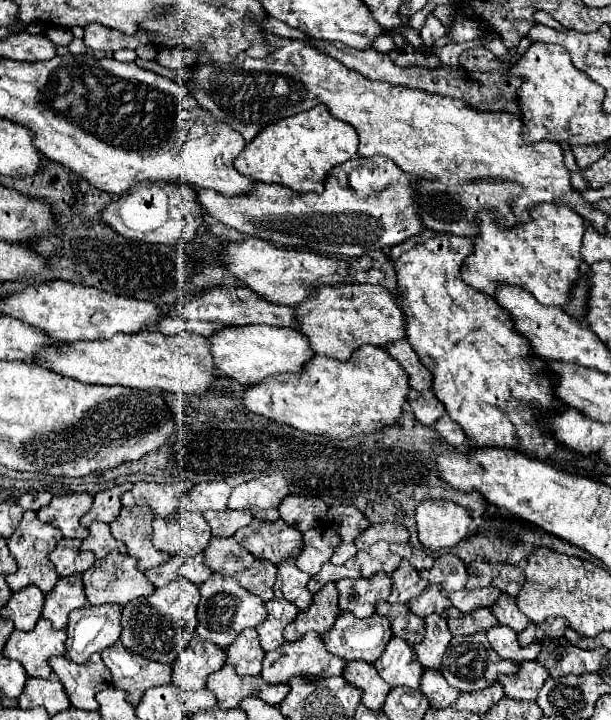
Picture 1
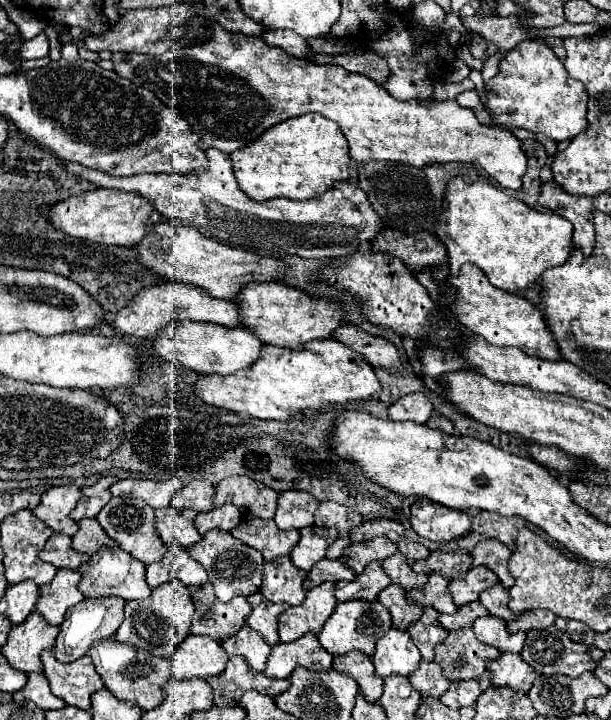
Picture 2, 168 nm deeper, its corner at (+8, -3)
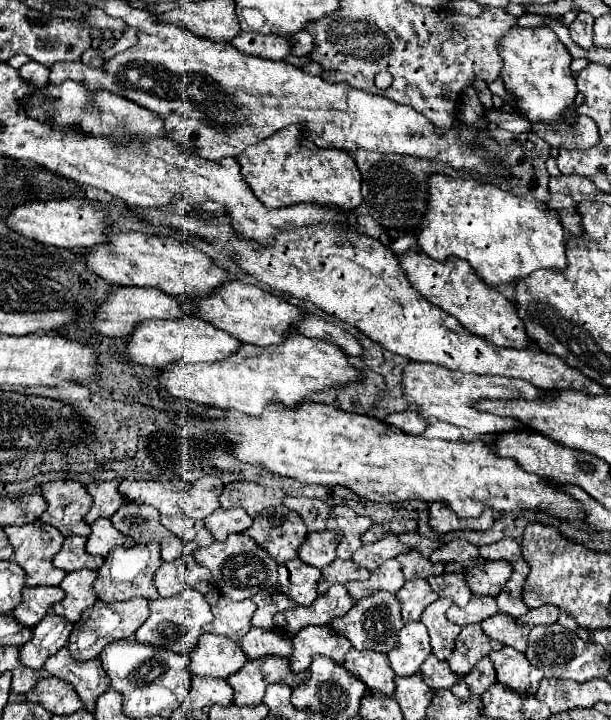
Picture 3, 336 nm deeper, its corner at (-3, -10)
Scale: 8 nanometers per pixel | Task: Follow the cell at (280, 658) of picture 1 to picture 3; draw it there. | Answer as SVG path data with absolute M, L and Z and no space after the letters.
M329 625L303 627L303 631L299 631L293 637L291 669L295 673L305 671L307 665L311 663L313 655L327 655L333 661L343 663L349 649L351 649L351 643L345 637L335 635Z

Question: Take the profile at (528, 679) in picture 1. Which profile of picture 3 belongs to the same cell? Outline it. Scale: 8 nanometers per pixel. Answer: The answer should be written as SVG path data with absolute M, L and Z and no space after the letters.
M503 647L499 651L491 651L489 657L495 665L499 683L515 691L535 695L539 681L543 679L543 671L531 667L531 663L527 663L527 657L523 653L519 653L513 647Z

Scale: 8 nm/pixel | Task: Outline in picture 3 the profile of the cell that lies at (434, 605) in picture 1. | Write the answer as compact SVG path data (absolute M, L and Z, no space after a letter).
M447 563L443 575L429 579L431 587L441 587L439 595L441 597L451 597L455 605L465 607L467 601L471 599L471 589L467 589L463 567L459 563Z

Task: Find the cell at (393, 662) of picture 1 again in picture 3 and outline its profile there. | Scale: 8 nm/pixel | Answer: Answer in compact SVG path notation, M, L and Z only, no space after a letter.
M411 621L403 625L397 637L397 645L387 655L395 675L405 677L419 673L419 667L429 653L431 653L431 645L429 645L427 627L421 621Z

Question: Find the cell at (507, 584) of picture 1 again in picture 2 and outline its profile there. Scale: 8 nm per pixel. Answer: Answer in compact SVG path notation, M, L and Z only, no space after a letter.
M482 540L476 544L476 548L472 550L472 566L486 566L490 568L498 578L500 584L504 588L512 588L514 580L508 572L508 560L512 556L512 550L508 546L504 546L498 540Z

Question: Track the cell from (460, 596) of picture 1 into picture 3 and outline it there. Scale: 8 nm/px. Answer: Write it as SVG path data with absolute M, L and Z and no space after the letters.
M503 559L483 561L481 565L469 567L465 571L465 579L467 579L467 585L475 597L483 597L483 595L495 597L505 587L511 573L513 573L511 563L507 563Z

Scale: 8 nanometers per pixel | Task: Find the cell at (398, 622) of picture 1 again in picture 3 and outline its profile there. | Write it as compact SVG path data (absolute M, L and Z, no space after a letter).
M411 579L397 591L397 597L403 607L403 621L419 621L427 605L431 605L439 595L429 587L425 579Z

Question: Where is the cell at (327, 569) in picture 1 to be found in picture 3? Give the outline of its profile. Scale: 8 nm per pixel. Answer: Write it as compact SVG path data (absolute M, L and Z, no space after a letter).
M335 559L335 561L331 561L327 567L321 569L321 575L323 575L323 579L329 581L329 583L345 585L347 581L353 581L353 579L363 581L363 579L367 579L371 573L369 573L365 567L359 567L353 559L347 559L347 561Z

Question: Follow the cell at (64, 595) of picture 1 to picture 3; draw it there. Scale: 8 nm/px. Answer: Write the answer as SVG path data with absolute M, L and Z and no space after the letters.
M79 569L75 573L67 573L67 577L59 585L65 591L65 597L63 601L53 605L53 611L73 623L79 621L81 613L97 601L97 595L93 593L95 577L97 571L91 569Z

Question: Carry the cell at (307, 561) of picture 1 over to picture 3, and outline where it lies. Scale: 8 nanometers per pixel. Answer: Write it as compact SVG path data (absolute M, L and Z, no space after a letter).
M319 531L309 533L303 545L299 547L299 559L311 563L317 569L323 569L335 559L335 547L341 541L339 531Z

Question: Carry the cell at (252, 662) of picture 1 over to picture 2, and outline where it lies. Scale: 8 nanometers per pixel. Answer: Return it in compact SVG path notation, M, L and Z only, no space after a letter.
M244 626L236 636L224 640L222 648L228 656L242 656L254 672L262 672L264 660L270 652L270 646L264 644L262 636L258 632L252 632L252 628L248 626Z

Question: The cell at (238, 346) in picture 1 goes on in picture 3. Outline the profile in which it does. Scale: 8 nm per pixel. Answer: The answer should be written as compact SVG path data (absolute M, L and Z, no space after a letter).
M179 317L179 319L147 319L137 323L133 333L127 337L127 355L131 361L149 365L149 367L167 367L171 361L187 363L215 363L231 357L241 341L233 335L213 327L211 323L199 317Z

